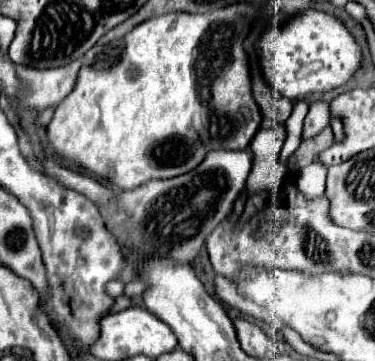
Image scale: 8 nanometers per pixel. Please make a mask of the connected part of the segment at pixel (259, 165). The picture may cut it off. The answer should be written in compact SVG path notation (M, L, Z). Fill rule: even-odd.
M275 125L271 129L259 129L249 143L253 155L253 167L247 177L247 191L255 193L261 189L277 191L287 177L287 167L277 163L281 147L285 143L285 125Z

